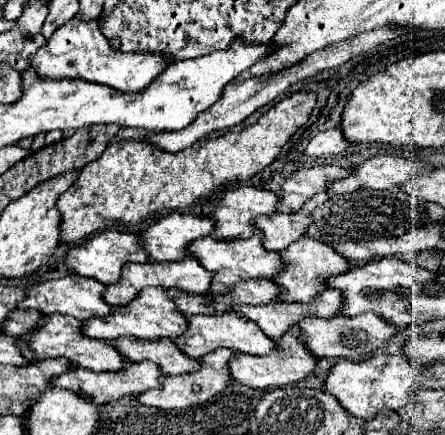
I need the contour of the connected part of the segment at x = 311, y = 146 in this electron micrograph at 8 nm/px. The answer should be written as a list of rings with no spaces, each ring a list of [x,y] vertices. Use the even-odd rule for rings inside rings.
[[[328,129],[324,133],[318,133],[306,147],[308,157],[322,157],[322,155],[338,155],[342,153],[350,143],[342,137],[340,129]]]

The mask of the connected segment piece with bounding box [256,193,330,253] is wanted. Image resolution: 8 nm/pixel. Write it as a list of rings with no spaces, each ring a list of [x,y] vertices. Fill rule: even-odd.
[[[316,193],[298,213],[274,213],[274,215],[262,215],[256,219],[256,227],[264,233],[264,247],[268,251],[284,251],[290,243],[302,239],[306,235],[306,229],[312,223],[314,209],[322,207],[330,199],[328,193]]]

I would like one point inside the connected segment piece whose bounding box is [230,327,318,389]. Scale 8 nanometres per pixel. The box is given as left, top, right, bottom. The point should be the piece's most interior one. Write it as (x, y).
(291, 362)

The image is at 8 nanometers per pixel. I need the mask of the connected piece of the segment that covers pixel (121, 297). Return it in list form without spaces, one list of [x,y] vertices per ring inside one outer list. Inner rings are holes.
[[[188,257],[184,261],[178,261],[178,263],[158,263],[158,261],[150,261],[150,263],[126,263],[124,269],[122,269],[122,279],[116,283],[116,285],[110,285],[106,287],[106,293],[104,293],[104,299],[106,303],[110,303],[112,307],[122,307],[126,303],[132,303],[134,297],[138,295],[138,291],[142,291],[144,287],[150,287],[150,285],[156,285],[156,287],[178,287],[186,293],[208,293],[210,289],[210,283],[212,283],[212,277],[210,277],[210,271],[206,271],[196,259]]]

